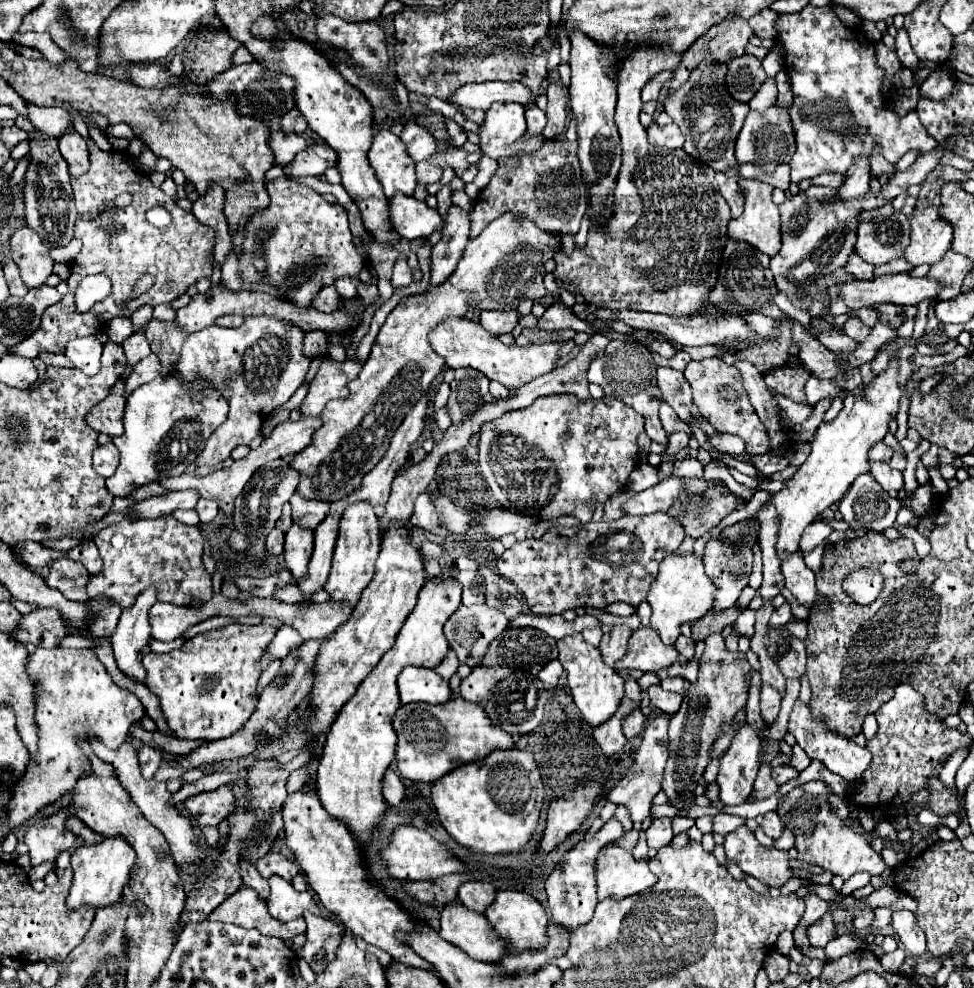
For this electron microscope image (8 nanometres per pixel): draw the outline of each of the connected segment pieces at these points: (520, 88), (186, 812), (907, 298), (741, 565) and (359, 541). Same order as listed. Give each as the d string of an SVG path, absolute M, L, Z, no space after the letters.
M475 82L475 84L463 84L455 94L447 100L449 104L455 104L457 108L467 110L487 110L493 102L519 102L529 104L531 92L521 82Z
M229 784L219 786L217 790L195 794L179 806L179 812L183 816L195 818L195 822L201 830L201 836L203 836L203 844L209 848L215 848L219 844L219 840L221 840L219 824L233 810L235 810L235 794Z
M909 274L879 276L875 280L849 280L839 286L839 296L849 310L867 308L875 302L893 304L919 304L923 298L935 298L939 282L923 276L911 278Z
M719 538L705 546L705 574L715 582L715 602L713 612L723 612L735 606L741 590L749 584L753 556L741 554L739 546L725 546Z
M357 502L355 506L349 506L343 512L343 518L339 524L339 538L335 544L331 574L327 578L327 586L323 586L325 592L331 596L331 600L345 600L345 602L357 604L361 592L365 590L365 586L371 582L375 574L375 558L379 550L381 550L379 520L373 512L373 506L367 502Z

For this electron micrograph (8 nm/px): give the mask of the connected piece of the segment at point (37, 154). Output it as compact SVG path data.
M37 136L31 138L31 164L25 174L27 186L25 186L25 216L27 224L39 234L41 242L47 248L59 248L71 242L73 238L73 224L77 220L73 190L67 174L67 162L63 162L63 156L59 154L57 140Z

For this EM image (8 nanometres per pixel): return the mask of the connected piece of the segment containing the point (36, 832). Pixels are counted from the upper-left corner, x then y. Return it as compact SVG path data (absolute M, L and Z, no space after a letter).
M61 810L39 824L27 828L25 832L25 844L29 846L29 856L33 866L45 862L45 860L55 860L63 850L71 850L75 846L77 836L67 828L67 818L69 812Z

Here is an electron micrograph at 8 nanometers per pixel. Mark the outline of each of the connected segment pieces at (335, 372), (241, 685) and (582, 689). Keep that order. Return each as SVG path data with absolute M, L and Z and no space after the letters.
M331 358L321 362L317 376L309 384L309 392L303 404L299 406L301 416L319 416L329 400L345 398L349 394L347 382L357 378L359 370L361 370L361 364L357 364L355 358L349 358L343 364Z
M229 624L205 634L199 634L187 640L179 650L169 654L147 654L143 656L143 664L147 670L145 686L159 698L163 716L169 724L173 738L177 740L219 740L235 734L255 712L257 704L257 680L261 676L259 658L263 650L267 650L267 642L275 636L275 626L243 626L243 624Z
M575 634L561 638L557 642L557 648L559 648L559 662L567 670L569 688L577 708L583 714L583 720L593 728L601 726L603 722L607 722L607 718L615 714L619 702L623 700L623 678L601 660L601 654L595 646L591 646L585 640L575 640Z

